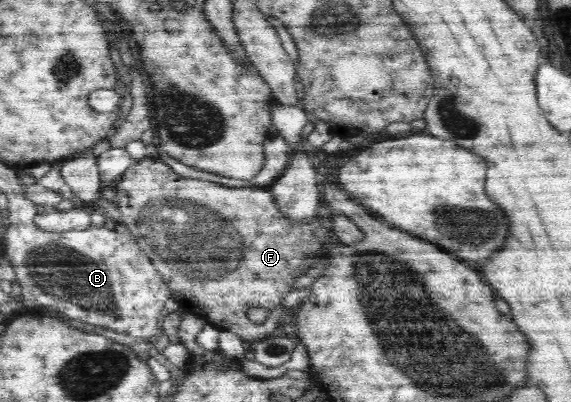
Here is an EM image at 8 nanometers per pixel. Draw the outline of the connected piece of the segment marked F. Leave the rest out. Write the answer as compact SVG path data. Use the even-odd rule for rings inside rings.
M153 159L135 161L122 178L114 182L113 189L116 193L114 201L117 201L115 209L121 211L123 223L133 233L128 233L129 239L139 243L145 255L151 257L155 269L183 310L204 318L220 331L235 332L247 344L264 339L272 332L280 332L286 309L281 304L283 297L293 291L295 281L305 275L313 266L315 257L323 253L323 243L313 234L314 229L326 226L323 210L306 224L289 222L273 200L270 187L233 188L217 183L203 183L203 180L186 179L176 175L173 168L166 163ZM191 253L197 257L205 257L205 263L201 263L201 267L199 261L185 263ZM199 269L203 269L205 273L199 275ZM251 307L269 309L270 316L262 324L255 324L246 316Z

